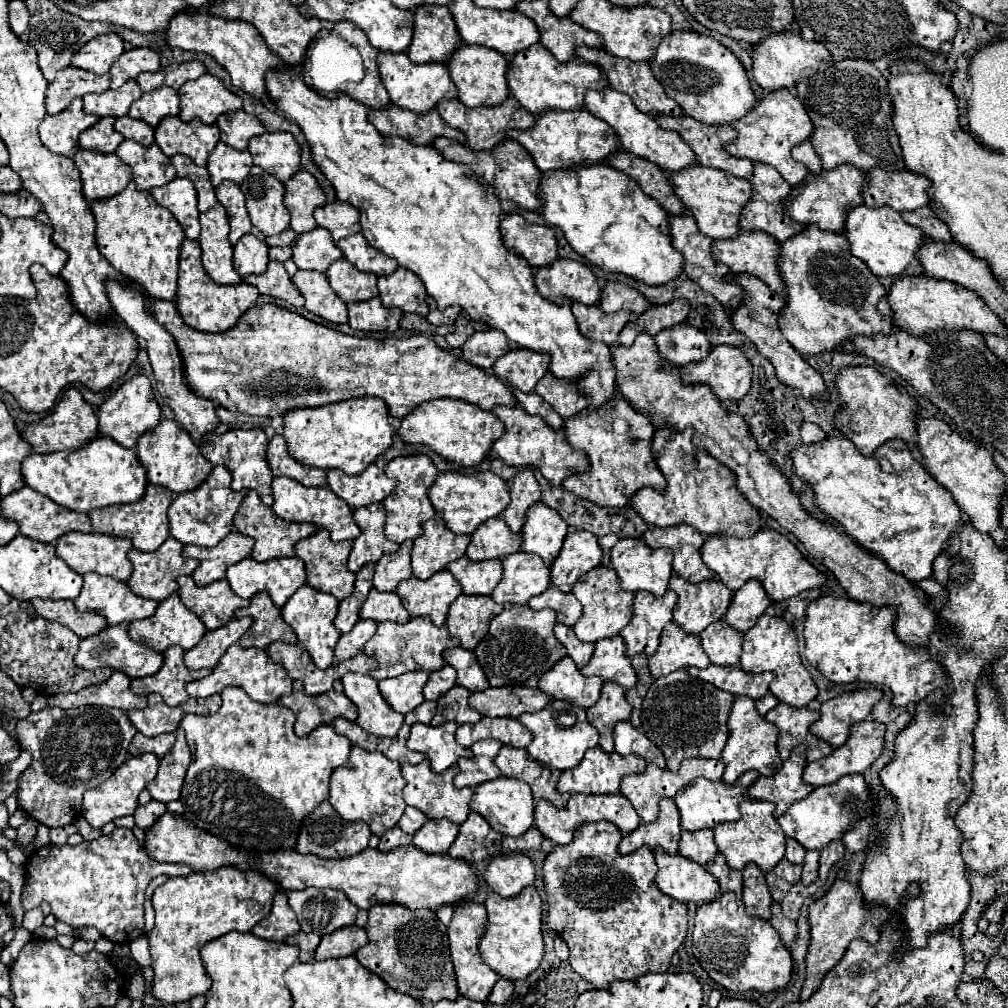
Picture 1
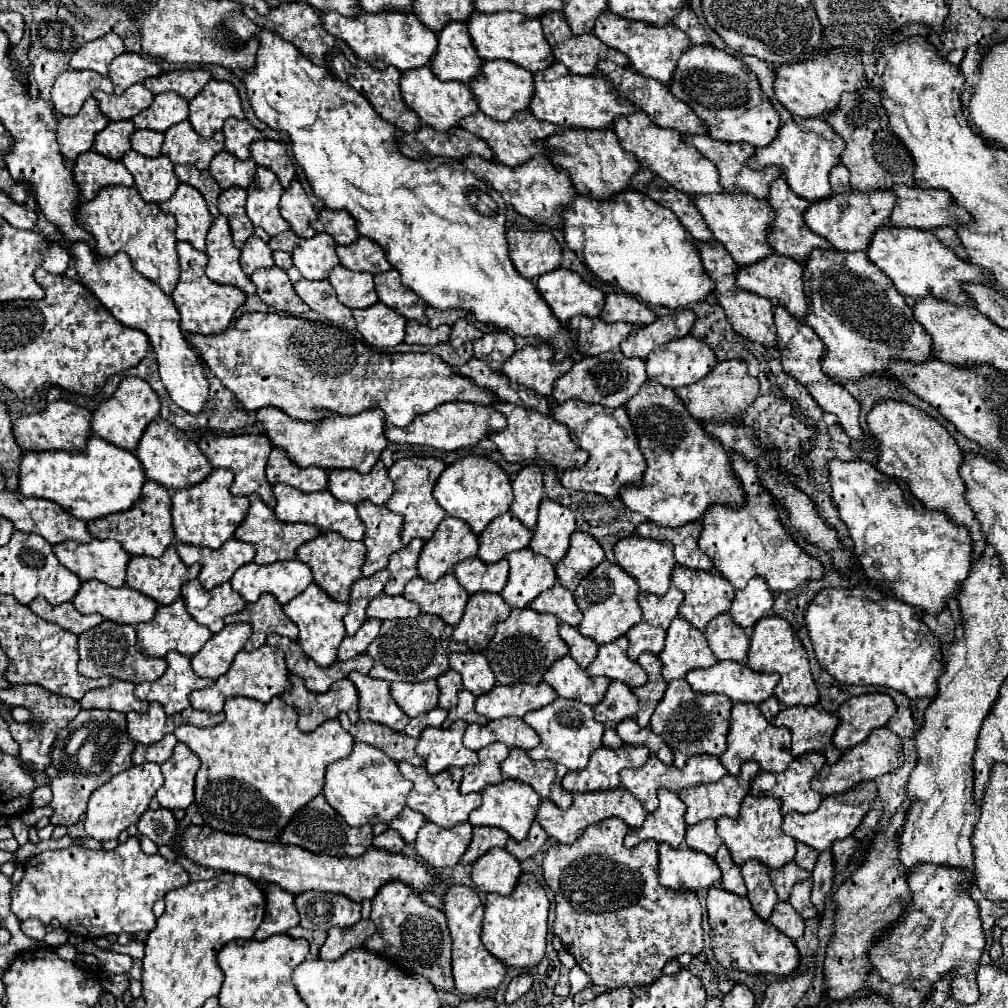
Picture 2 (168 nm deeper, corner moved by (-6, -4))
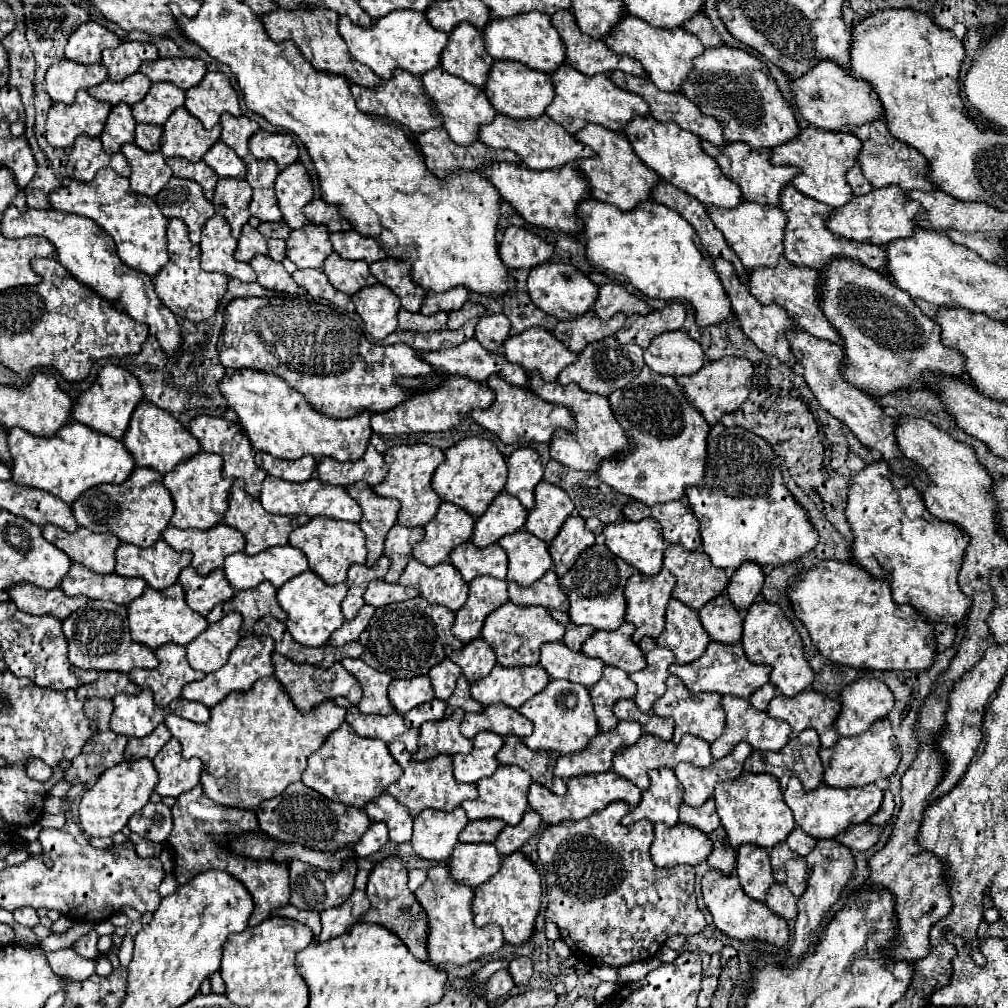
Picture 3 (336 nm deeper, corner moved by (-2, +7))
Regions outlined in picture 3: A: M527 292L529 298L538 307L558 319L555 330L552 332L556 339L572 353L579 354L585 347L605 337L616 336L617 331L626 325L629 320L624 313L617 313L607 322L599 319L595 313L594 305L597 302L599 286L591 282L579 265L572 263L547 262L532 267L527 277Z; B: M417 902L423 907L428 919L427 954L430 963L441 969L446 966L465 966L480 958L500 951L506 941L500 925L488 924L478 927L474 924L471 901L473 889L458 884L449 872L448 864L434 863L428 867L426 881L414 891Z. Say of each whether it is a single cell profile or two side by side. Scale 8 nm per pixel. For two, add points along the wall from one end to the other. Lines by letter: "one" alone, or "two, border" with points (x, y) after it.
A: two, border (593, 310), (587, 310), (580, 316), (571, 319), (558, 321)
B: one

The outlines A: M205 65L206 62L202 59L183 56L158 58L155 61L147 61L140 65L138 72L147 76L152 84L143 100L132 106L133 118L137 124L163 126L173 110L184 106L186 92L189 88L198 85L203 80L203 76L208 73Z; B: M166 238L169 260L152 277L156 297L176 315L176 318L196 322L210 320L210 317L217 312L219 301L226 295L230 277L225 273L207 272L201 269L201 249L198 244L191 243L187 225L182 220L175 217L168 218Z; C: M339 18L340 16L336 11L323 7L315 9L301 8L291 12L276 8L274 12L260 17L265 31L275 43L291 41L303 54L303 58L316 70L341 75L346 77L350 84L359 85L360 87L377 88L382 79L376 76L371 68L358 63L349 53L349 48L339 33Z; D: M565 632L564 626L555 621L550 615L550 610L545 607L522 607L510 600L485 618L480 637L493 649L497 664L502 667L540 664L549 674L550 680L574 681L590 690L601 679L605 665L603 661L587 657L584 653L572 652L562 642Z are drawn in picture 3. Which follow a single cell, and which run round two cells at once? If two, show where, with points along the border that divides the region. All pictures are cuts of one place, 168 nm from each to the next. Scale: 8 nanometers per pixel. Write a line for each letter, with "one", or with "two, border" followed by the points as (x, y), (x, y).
A: two, border (152, 83), (168, 81), (185, 92)
B: one
C: one
D: two, border (561, 641), (545, 642), (539, 648), (540, 663)

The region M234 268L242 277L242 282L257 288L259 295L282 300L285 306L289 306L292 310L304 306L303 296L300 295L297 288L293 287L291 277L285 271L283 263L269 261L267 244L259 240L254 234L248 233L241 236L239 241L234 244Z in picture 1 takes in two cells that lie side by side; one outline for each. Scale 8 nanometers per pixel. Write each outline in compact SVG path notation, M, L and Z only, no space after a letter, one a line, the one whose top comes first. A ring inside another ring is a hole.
M254 234L241 236L234 244L234 268L241 277L265 272L269 265L268 246Z
M269 261L265 272L248 274L242 277L242 282L257 288L259 295L282 300L285 306L289 306L292 310L304 306L303 296L300 295L297 288L293 287L291 277L281 262Z

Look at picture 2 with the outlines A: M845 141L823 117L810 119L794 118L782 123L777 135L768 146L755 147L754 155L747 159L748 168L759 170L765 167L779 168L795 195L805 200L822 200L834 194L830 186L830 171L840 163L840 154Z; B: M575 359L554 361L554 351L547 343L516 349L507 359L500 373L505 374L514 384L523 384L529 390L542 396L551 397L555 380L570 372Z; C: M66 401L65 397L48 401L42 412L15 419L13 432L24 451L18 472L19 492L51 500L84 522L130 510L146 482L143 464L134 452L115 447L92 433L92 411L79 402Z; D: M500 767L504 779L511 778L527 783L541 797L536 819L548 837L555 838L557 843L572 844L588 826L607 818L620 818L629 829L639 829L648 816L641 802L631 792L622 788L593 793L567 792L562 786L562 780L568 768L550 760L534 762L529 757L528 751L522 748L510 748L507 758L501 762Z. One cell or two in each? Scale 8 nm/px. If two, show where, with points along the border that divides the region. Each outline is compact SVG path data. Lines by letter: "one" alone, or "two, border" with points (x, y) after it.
A: one
B: one
C: two, border (93, 434), (86, 441), (86, 445), (82, 449), (75, 451), (63, 449), (24, 451)
D: two, border (574, 793), (572, 803), (567, 809), (561, 809), (550, 799), (541, 799)

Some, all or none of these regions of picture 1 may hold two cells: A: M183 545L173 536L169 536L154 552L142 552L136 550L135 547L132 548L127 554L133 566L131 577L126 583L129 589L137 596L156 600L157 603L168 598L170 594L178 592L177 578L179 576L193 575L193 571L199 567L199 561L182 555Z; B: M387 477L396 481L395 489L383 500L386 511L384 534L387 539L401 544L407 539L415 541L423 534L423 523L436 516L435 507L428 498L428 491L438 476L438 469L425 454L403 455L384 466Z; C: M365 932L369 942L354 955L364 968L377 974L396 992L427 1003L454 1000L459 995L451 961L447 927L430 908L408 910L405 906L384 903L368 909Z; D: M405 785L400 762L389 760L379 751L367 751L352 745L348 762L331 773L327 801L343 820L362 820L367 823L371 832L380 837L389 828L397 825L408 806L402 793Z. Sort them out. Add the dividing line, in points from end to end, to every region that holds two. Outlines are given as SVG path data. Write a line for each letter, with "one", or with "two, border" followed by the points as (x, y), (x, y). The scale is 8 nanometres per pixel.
A: one
B: one
C: one
D: one

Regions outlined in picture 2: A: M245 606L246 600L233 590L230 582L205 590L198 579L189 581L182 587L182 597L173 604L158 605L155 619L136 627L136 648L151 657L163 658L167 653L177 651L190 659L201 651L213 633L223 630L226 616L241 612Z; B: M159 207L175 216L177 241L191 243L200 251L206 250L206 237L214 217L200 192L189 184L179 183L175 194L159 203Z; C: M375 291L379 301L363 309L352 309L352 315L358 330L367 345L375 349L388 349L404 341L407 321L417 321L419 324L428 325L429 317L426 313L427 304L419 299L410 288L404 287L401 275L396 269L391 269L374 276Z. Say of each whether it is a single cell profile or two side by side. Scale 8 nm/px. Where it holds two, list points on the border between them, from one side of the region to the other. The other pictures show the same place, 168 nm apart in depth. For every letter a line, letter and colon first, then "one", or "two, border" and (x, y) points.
A: two, border (182, 597), (186, 611), (212, 633)
B: one
C: two, border (380, 302), (382, 301), (407, 320)

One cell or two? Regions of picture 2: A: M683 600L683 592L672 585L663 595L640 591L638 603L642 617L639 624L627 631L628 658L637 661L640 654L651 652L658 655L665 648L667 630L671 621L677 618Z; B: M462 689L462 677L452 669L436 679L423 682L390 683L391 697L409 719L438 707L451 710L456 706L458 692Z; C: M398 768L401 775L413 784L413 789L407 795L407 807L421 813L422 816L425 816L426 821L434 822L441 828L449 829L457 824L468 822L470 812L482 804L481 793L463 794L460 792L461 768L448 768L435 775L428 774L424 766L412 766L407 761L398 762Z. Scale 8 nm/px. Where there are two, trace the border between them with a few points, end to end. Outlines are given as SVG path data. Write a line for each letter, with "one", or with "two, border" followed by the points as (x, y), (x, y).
A: one
B: two, border (436, 679), (438, 693), (438, 706)
C: one

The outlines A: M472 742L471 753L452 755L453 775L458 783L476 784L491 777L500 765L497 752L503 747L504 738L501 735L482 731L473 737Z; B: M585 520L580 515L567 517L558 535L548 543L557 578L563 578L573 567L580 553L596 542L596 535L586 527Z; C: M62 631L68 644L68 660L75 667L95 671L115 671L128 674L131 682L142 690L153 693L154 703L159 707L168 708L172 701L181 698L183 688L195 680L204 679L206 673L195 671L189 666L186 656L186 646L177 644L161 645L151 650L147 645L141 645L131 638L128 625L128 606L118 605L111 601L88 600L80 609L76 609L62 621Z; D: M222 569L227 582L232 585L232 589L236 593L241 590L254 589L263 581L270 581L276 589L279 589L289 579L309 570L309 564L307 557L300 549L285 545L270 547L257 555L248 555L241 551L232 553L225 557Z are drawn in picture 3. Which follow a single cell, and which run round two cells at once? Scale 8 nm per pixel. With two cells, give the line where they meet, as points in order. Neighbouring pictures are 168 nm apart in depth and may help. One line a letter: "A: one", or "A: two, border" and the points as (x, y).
A: one
B: one
C: two, border (155, 650), (154, 653), (158, 663), (153, 668), (135, 667), (128, 674)
D: one

